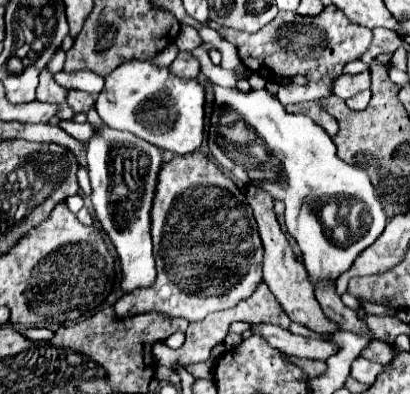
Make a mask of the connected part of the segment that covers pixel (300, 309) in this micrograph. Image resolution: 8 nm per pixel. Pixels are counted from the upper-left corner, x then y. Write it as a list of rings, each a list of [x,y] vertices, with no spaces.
[[[250,187],[250,195],[246,193],[246,197],[254,209],[254,217],[258,221],[258,229],[260,229],[260,237],[262,237],[262,245],[264,245],[264,281],[268,283],[268,287],[272,289],[276,299],[284,305],[286,315],[294,323],[300,323],[300,325],[316,331],[316,333],[330,333],[332,335],[332,333],[340,331],[338,325],[322,313],[320,303],[314,297],[314,287],[308,281],[308,273],[304,269],[304,263],[300,263],[296,259],[284,231],[280,229],[280,223],[276,221],[274,199],[270,195],[266,195],[264,191],[256,191],[256,187]]]

